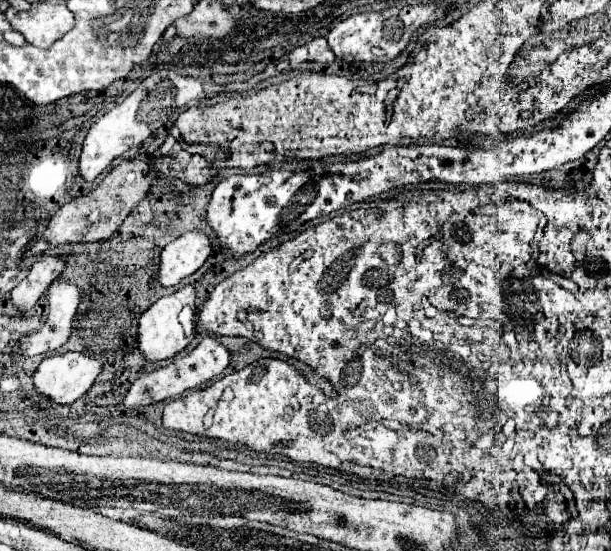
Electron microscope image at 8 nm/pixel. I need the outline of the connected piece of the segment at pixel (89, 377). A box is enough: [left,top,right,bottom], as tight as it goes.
[34,351,102,403]

